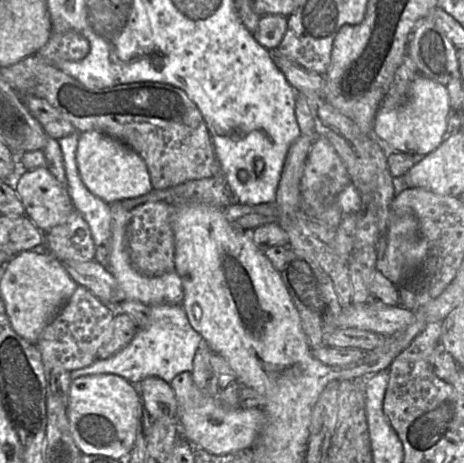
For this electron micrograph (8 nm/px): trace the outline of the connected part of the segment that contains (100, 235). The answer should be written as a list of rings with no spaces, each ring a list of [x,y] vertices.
[[[80,132],[58,139],[61,148],[66,185],[74,208],[87,222],[95,244],[95,260],[108,270],[111,246],[110,205],[92,194],[84,185],[76,161]]]

